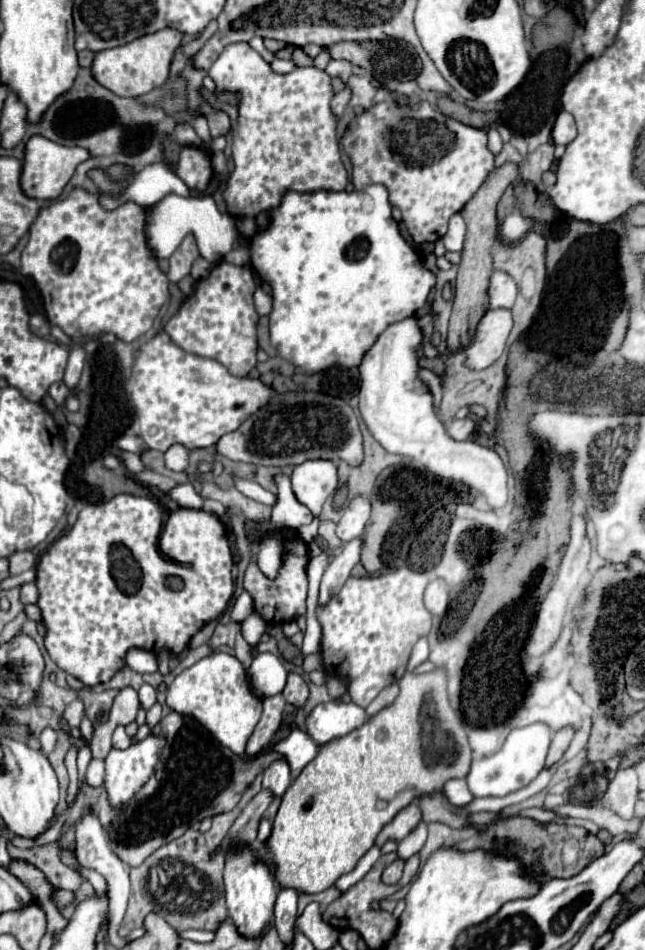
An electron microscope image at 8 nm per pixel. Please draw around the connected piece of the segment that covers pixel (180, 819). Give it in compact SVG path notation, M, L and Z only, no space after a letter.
M175 711L165 715L159 721L159 727L161 733L167 735L167 747L163 749L163 755L171 755L163 761L163 779L179 781L161 781L153 799L149 797L139 801L135 807L125 809L107 827L113 851L131 867L143 863L161 845L181 837L189 827L189 815L193 825L195 819L199 823L205 817L229 813L239 803L243 791L249 787L255 775L265 771L271 759L279 759L279 753L275 751L263 751L257 757L239 757L213 739L201 723Z

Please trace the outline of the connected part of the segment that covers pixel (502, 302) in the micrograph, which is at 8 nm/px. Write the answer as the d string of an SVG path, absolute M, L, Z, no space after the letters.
M493 271L489 285L489 303L491 309L511 309L517 297L517 283L505 271Z

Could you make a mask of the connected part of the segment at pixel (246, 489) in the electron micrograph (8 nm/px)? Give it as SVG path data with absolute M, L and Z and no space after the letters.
M233 475L233 483L235 483L235 487L237 487L243 495L247 495L247 497L263 503L263 505L273 507L273 505L277 503L277 495L271 493L271 491L267 491L267 489L263 489L263 487L261 487L259 483L255 483L255 481L249 481L249 479L243 479L243 477Z

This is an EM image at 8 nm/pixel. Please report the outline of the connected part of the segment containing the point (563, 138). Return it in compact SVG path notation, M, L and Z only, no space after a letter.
M561 111L557 115L557 121L555 121L555 127L553 127L553 141L557 145L569 145L573 143L577 137L577 129L575 129L575 121L571 115L567 115L567 111Z

